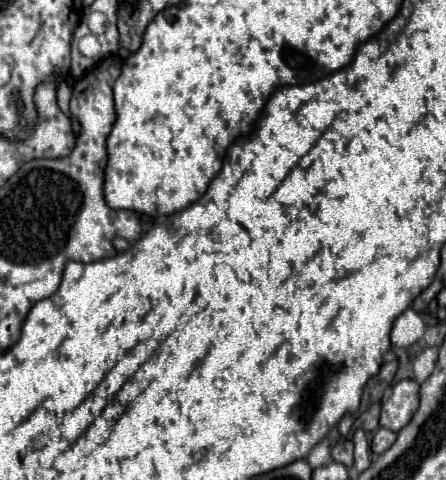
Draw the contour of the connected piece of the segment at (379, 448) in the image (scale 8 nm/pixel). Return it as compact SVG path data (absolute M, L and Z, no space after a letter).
M380 428L376 434L374 434L374 438L372 438L372 454L374 456L378 456L378 454L382 454L384 450L388 450L392 444L394 444L394 440L396 440L396 434L392 432L392 430L388 430L388 428Z

